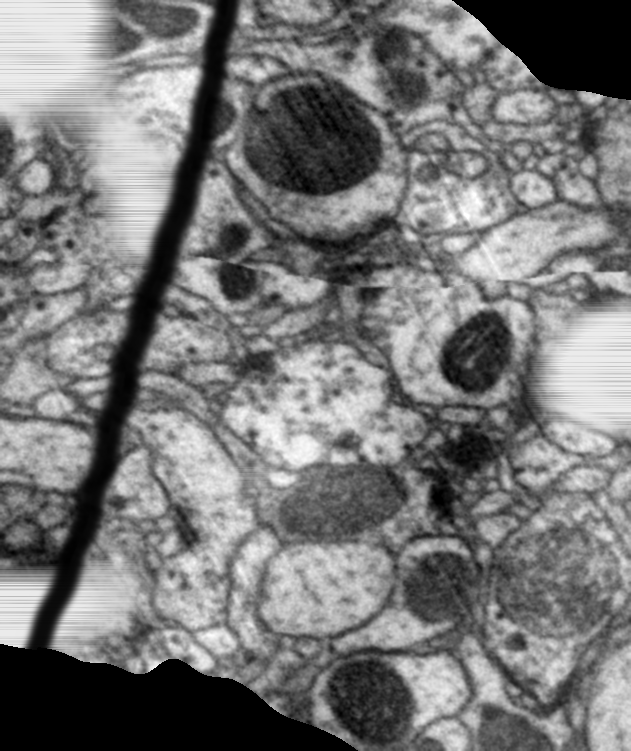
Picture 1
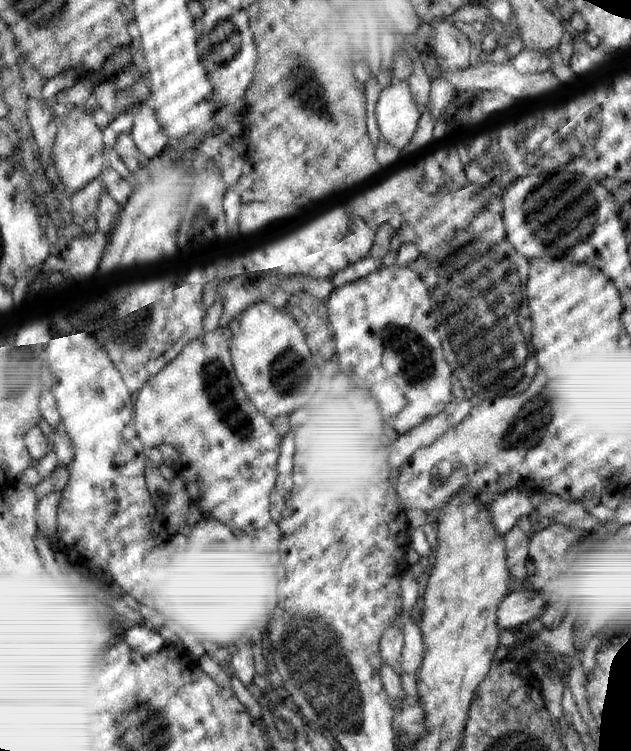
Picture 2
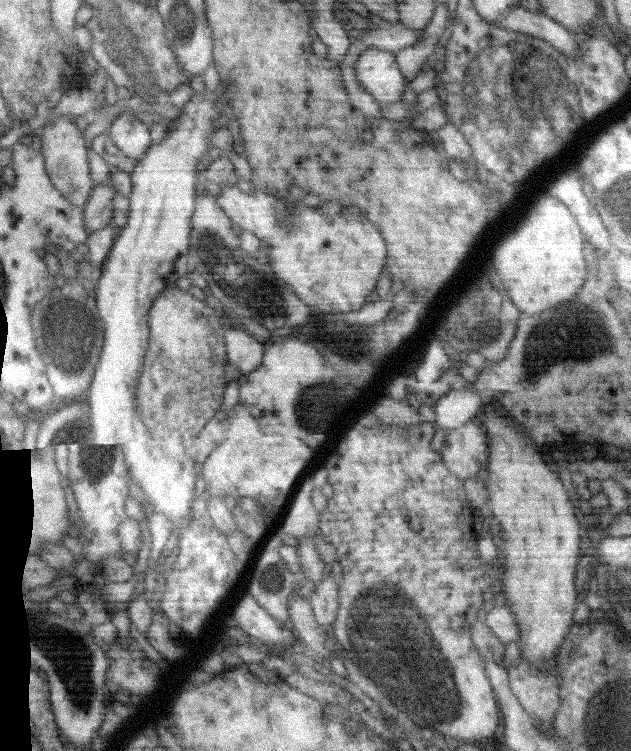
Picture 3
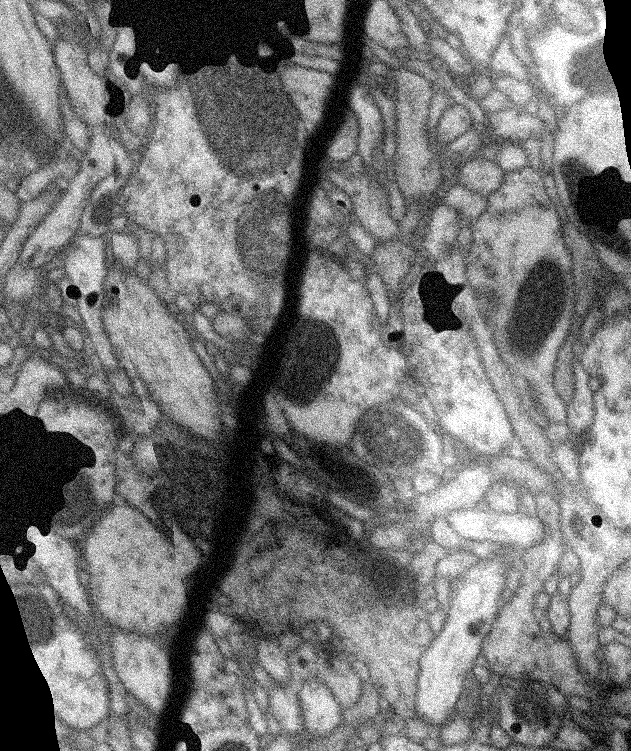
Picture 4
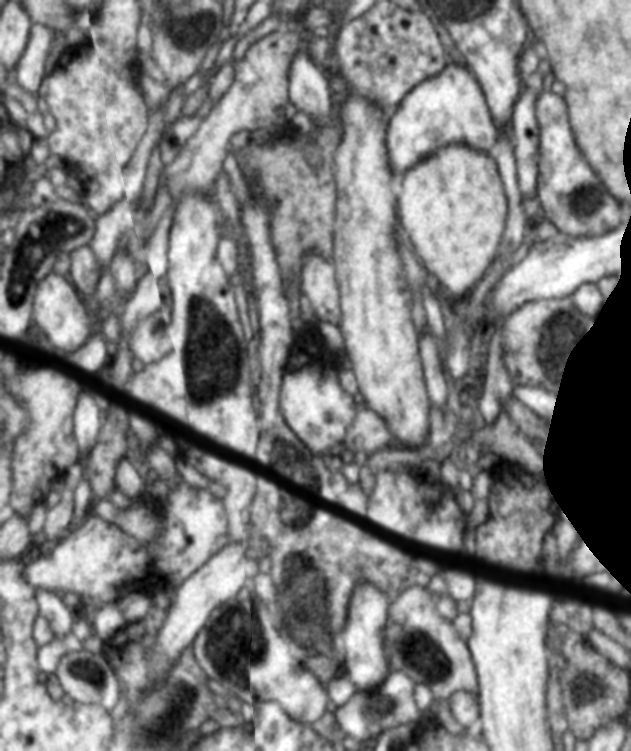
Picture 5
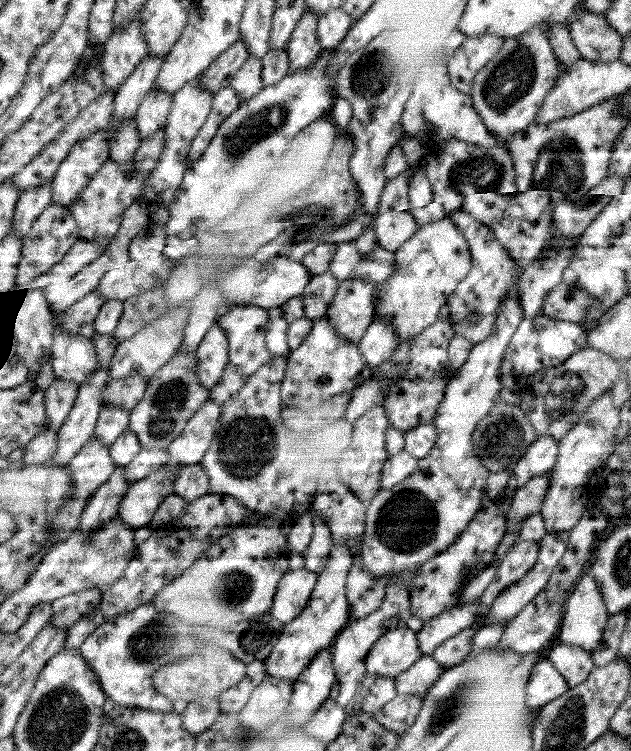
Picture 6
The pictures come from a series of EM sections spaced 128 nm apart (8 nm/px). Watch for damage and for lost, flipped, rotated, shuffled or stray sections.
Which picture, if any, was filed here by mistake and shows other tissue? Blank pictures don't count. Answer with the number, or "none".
6

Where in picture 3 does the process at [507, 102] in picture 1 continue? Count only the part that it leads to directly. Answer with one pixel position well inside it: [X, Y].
[65, 148]

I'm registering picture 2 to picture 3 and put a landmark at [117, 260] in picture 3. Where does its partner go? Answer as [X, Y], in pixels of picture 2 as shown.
[113, 248]

